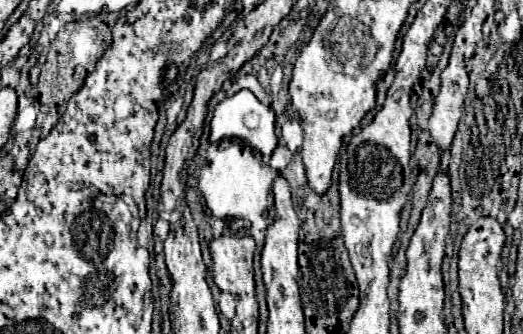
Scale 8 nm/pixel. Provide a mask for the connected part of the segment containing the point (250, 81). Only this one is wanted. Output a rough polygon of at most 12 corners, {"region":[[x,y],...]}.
{"region":[[239,76],[227,90],[229,96],[241,88],[251,90],[255,96],[269,102],[267,92],[255,76]]}

